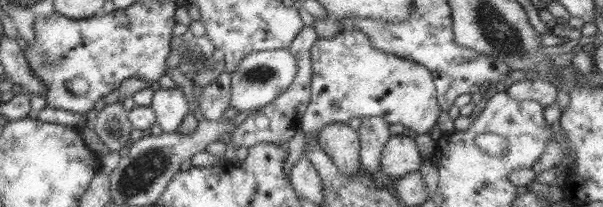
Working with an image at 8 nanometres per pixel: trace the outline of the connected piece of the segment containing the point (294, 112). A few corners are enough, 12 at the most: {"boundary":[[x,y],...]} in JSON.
{"boundary":[[303,25],[289,44],[296,74],[271,103],[229,135],[233,147],[287,144],[310,100],[310,49]]}

